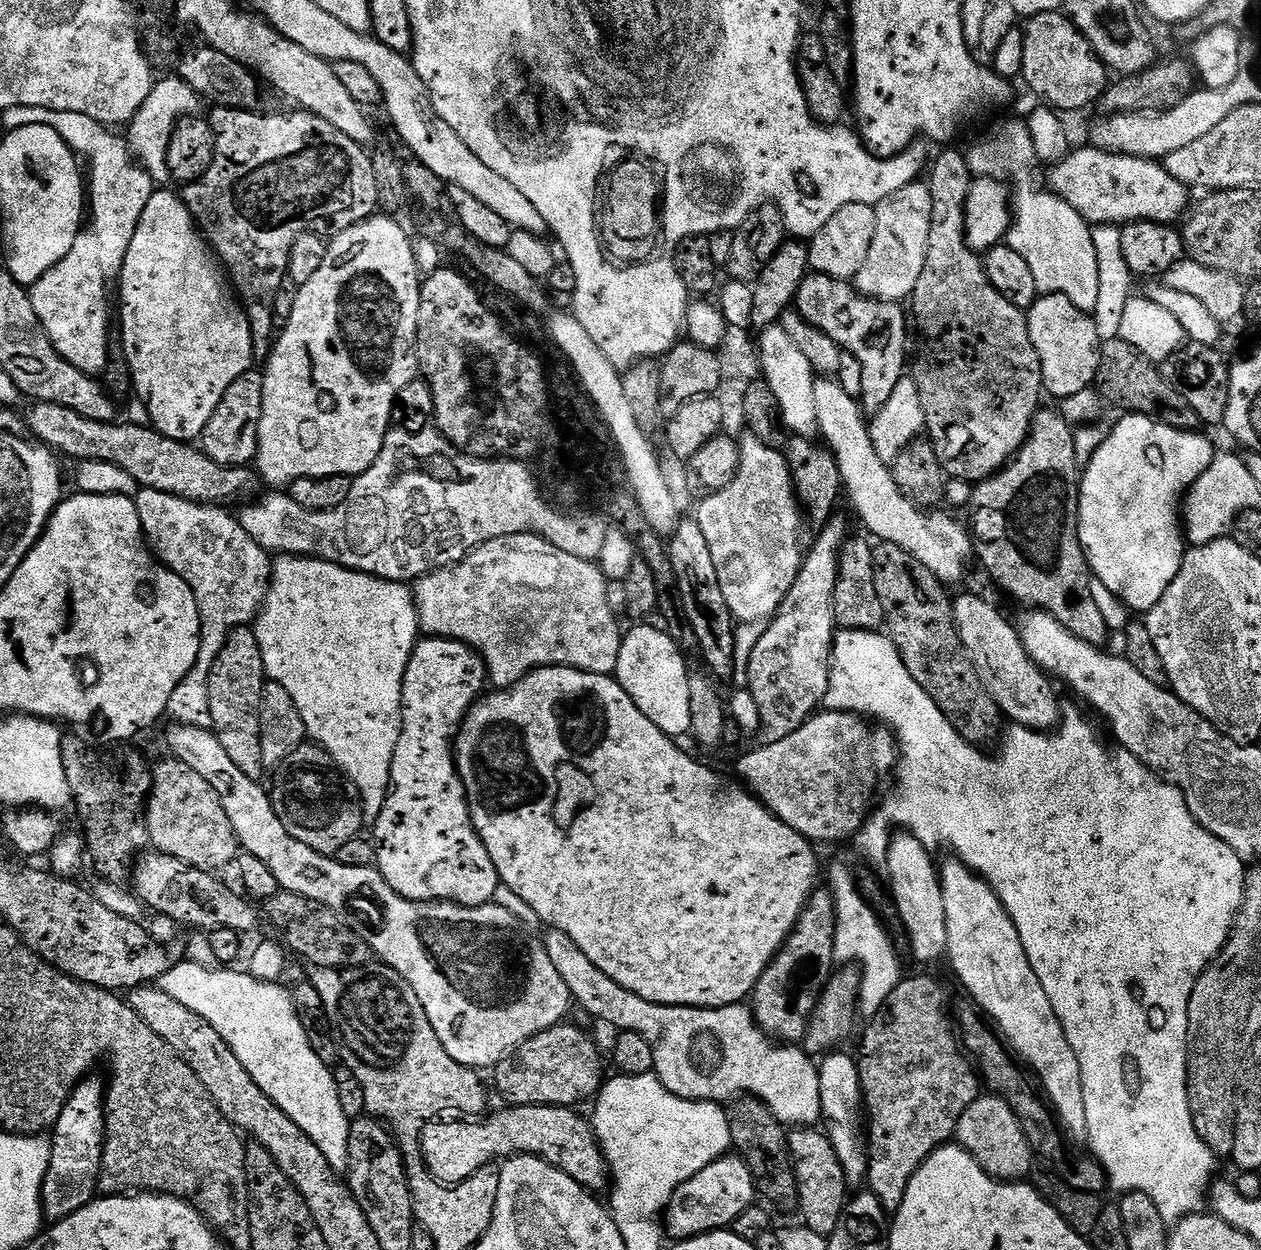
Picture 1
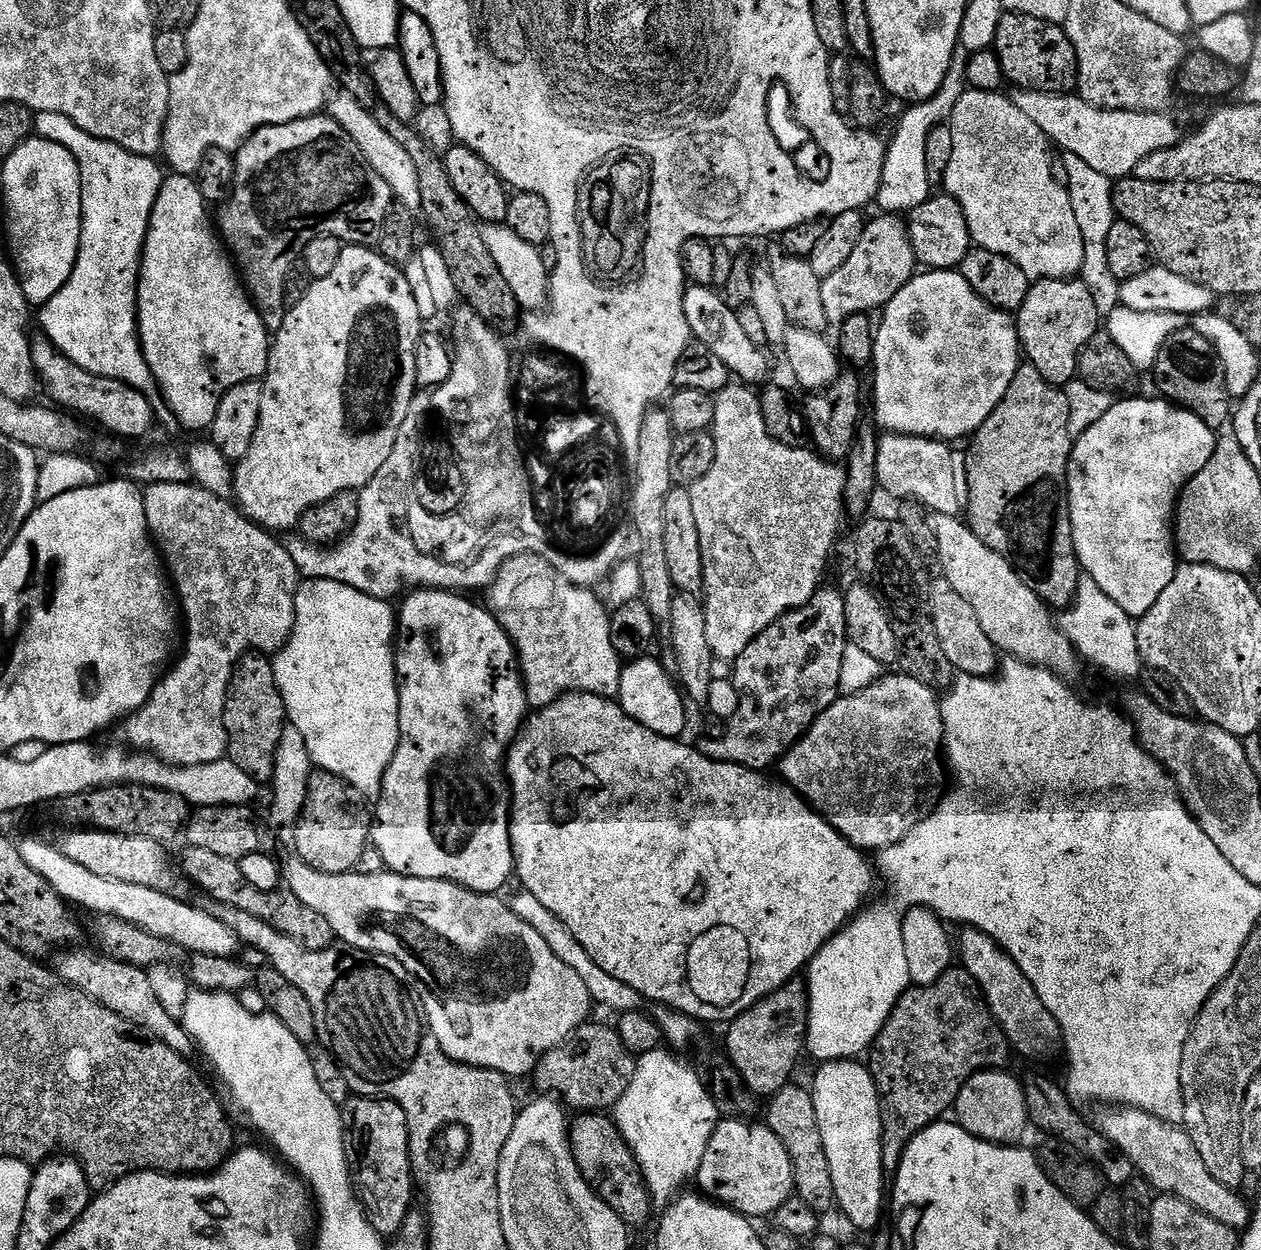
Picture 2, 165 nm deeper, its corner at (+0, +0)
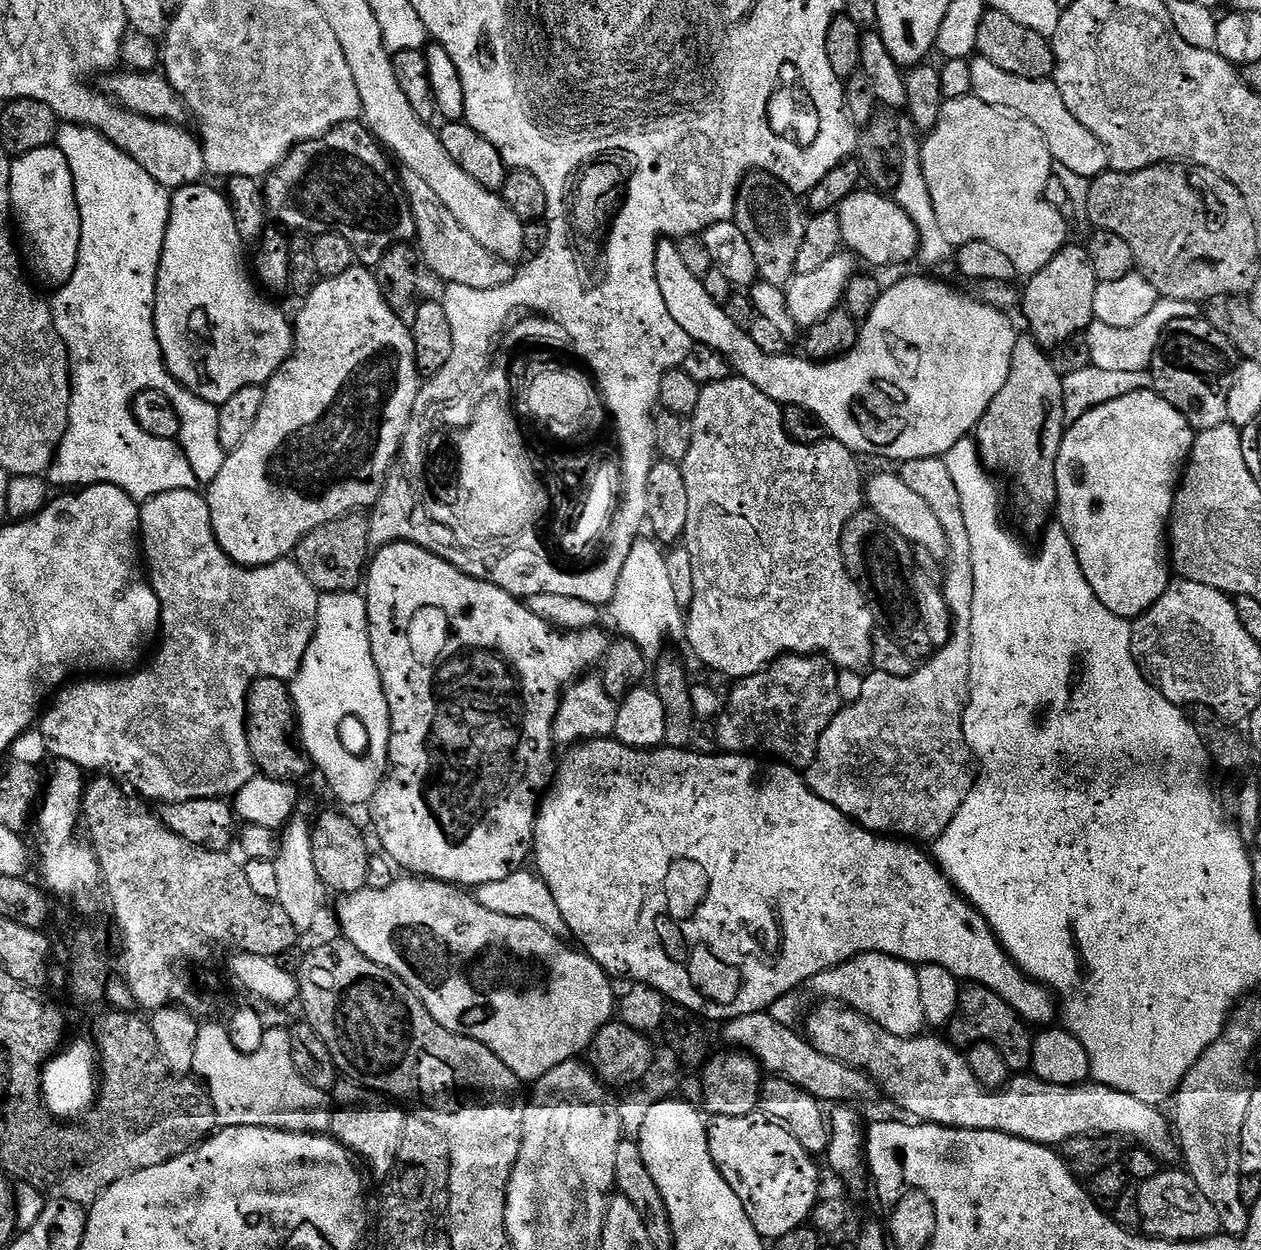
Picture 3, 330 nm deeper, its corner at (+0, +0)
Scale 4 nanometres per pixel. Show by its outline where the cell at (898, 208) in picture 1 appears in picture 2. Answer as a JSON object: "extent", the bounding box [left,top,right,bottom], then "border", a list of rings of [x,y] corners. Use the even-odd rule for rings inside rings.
{"extent":[822,216,918,326],"border":[[[880,216],[877,220],[869,219],[864,225],[864,233],[862,238],[858,238],[858,246],[854,246],[854,254],[850,254],[850,258],[841,266],[838,270],[834,270],[834,274],[823,277],[822,279],[822,306],[826,308],[826,318],[833,325],[839,326],[844,323],[846,318],[850,318],[854,314],[859,312],[865,314],[872,314],[872,311],[883,309],[885,304],[890,302],[890,298],[894,298],[894,294],[898,294],[898,290],[902,290],[902,286],[906,286],[906,282],[912,279],[914,273],[917,271],[918,261],[916,255],[914,254],[914,246],[910,242],[908,237],[908,226],[903,219],[900,220],[896,216]]]}

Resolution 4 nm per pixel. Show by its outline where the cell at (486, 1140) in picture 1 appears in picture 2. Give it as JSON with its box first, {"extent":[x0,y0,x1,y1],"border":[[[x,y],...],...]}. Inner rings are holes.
{"extent":[570,1112,654,1229],"border":[[[590,1112],[577,1117],[570,1124],[570,1139],[578,1170],[582,1170],[602,1202],[606,1202],[606,1206],[610,1206],[610,1210],[614,1210],[614,1214],[618,1214],[618,1218],[622,1218],[629,1229],[642,1227],[652,1216],[654,1201],[631,1146],[626,1138],[622,1138],[620,1127],[608,1114]]]}

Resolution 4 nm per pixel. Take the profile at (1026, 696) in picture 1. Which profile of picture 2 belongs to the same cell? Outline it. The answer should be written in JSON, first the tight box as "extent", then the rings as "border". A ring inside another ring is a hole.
{"extent":[926,578,998,676],"border":[[[937,578],[931,581],[926,607],[938,634],[938,642],[942,642],[942,650],[956,667],[957,673],[966,676],[990,676],[997,671],[998,649],[990,642],[990,638],[986,638],[986,630],[978,626],[978,618],[974,618],[970,602],[966,602],[966,598],[962,598],[962,594],[958,594],[958,590],[954,590],[948,580]]]}

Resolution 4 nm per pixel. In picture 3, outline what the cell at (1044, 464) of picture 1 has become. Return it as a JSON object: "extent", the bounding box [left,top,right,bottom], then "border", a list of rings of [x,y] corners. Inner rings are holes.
{"extent":[974,335,1068,533],"border":[[[1017,335],[1014,358],[1010,360],[1010,378],[1006,378],[1006,386],[998,390],[994,402],[990,402],[986,414],[976,423],[974,439],[984,467],[993,473],[1005,472],[1016,483],[1016,489],[1012,492],[1012,504],[1016,507],[1016,520],[1020,523],[1021,533],[1043,533],[1053,519],[1057,507],[1056,463],[1068,423],[1064,409],[1064,381],[1058,370],[1054,370],[1051,355],[1031,335]]]}

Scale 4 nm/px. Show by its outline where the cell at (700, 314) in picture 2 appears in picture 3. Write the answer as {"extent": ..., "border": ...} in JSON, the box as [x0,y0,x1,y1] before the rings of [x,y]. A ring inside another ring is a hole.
{"extent":[655,239,1018,462],"border":[[[661,239],[660,244],[656,247],[655,274],[658,278],[658,290],[662,290],[662,298],[666,302],[666,310],[670,310],[670,318],[674,318],[674,322],[678,322],[678,326],[682,326],[682,330],[686,330],[686,334],[690,334],[690,338],[695,343],[705,344],[718,350],[718,354],[722,354],[728,359],[733,373],[739,379],[758,386],[758,390],[762,390],[762,394],[766,394],[766,398],[770,398],[776,404],[781,406],[793,404],[810,410],[810,414],[814,414],[823,422],[824,431],[831,439],[837,440],[839,444],[846,446],[860,458],[881,456],[884,460],[903,462],[918,458],[944,457],[951,448],[958,446],[958,442],[969,439],[975,433],[976,423],[986,414],[990,402],[994,402],[994,397],[998,395],[998,390],[1002,390],[1002,386],[1006,386],[1006,378],[1010,378],[1010,360],[1014,358],[1014,346],[1018,335],[1018,329],[1012,325],[1012,320],[1008,317],[1011,315],[1007,311],[984,303],[977,297],[975,300],[972,296],[963,296],[956,289],[944,286],[940,280],[931,280],[928,276],[908,276],[905,280],[890,285],[889,288],[887,285],[881,291],[878,303],[874,305],[874,310],[868,315],[868,319],[859,325],[856,344],[853,348],[845,352],[844,355],[836,357],[835,360],[817,362],[809,360],[803,355],[800,355],[801,357],[792,356],[793,354],[775,356],[774,354],[766,354],[766,350],[761,350],[754,343],[754,338],[750,338],[748,331],[740,328],[730,319],[730,314],[726,314],[724,305],[714,302],[714,298],[710,298],[710,294],[706,294],[703,279],[687,268],[682,257],[678,254],[676,244],[671,239]]]}

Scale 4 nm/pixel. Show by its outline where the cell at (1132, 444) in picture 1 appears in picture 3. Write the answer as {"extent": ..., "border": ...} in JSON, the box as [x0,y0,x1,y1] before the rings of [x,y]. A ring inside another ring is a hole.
{"extent":[1056,391,1194,621],"border":[[[1155,391],[1135,392],[1126,394],[1126,398],[1117,398],[1115,402],[1106,402],[1106,406],[1098,406],[1082,418],[1071,421],[1064,433],[1064,441],[1056,463],[1056,503],[1058,505],[1058,523],[1064,527],[1070,542],[1074,546],[1074,554],[1078,554],[1078,562],[1082,566],[1082,574],[1086,574],[1086,582],[1090,582],[1090,590],[1098,594],[1098,602],[1110,610],[1110,614],[1118,614],[1124,620],[1135,621],[1143,612],[1148,612],[1158,598],[1168,589],[1170,583],[1170,521],[1172,519],[1172,504],[1176,501],[1176,490],[1180,477],[1192,453],[1194,429],[1187,418],[1170,402],[1157,396]]]}

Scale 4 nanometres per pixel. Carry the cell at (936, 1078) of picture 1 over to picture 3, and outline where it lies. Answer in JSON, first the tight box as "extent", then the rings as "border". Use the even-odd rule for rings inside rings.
{"extent":[946,984,1033,1074],"border":[[[981,984],[961,987],[960,1005],[946,1029],[947,1039],[961,1050],[973,1044],[994,1044],[1012,1074],[1024,1074],[1031,1069],[1033,1035],[1033,1029],[1008,1003]]]}

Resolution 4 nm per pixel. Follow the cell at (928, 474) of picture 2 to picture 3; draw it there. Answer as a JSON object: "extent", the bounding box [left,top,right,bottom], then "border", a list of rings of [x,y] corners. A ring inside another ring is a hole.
{"extent":[806,456,974,842],"border":[[[935,456],[934,458],[903,461],[899,465],[898,475],[902,478],[902,482],[906,482],[906,486],[910,486],[910,490],[915,490],[930,505],[930,510],[934,510],[934,515],[938,517],[938,522],[942,522],[942,530],[948,539],[948,558],[944,570],[945,578],[942,591],[946,598],[946,606],[952,615],[952,633],[946,642],[946,646],[935,649],[930,659],[921,663],[916,671],[911,672],[906,678],[894,678],[890,674],[882,674],[875,670],[869,671],[864,676],[864,685],[860,697],[851,701],[847,706],[841,707],[830,722],[830,726],[826,726],[822,738],[816,744],[815,752],[807,761],[807,764],[809,764],[806,779],[810,790],[814,794],[818,794],[818,798],[822,798],[826,802],[830,802],[830,806],[842,810],[844,816],[848,817],[849,820],[856,821],[857,824],[861,824],[868,832],[874,832],[889,838],[903,838],[908,842],[924,842],[920,840],[935,842],[944,833],[946,826],[950,826],[950,822],[954,822],[954,814],[958,814],[958,810],[964,805],[966,798],[972,793],[974,787],[974,772],[970,767],[970,753],[964,733],[964,715],[966,714],[968,695],[970,694],[970,650],[972,649],[972,615],[974,614],[974,554],[970,554],[970,533],[966,530],[966,517],[962,515],[962,498],[958,498],[958,486],[954,486],[954,478],[950,478],[950,470],[946,470],[944,459]]]}

